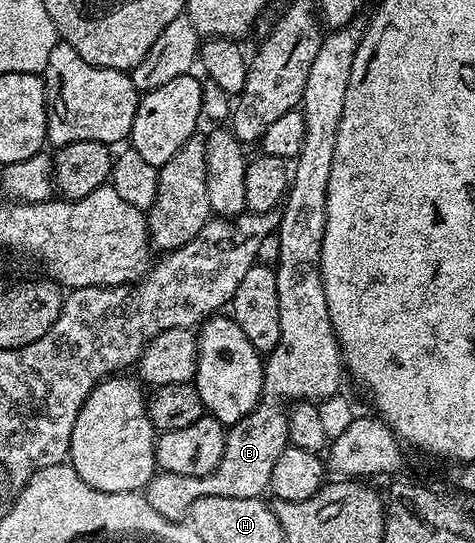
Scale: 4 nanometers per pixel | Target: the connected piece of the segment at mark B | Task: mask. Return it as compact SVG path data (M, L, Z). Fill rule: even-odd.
M355 18L350 22L342 24L340 28L328 31L321 42L321 50L317 50L317 58L313 58L313 67L309 70L309 79L305 81L305 94L303 95L303 103L301 111L305 118L305 138L298 156L293 161L293 175L289 180L289 187L286 197L281 205L279 212L279 226L277 235L281 242L281 254L279 255L278 264L274 265L275 277L277 278L277 310L279 311L279 321L281 322L281 338L277 342L274 350L266 353L265 363L263 366L263 399L259 405L253 409L245 418L241 418L241 422L230 425L227 428L227 437L225 438L225 454L221 454L221 462L217 466L217 470L213 470L204 476L186 476L185 474L169 474L168 472L159 472L154 478L147 483L145 495L149 506L153 506L153 510L157 510L162 517L169 520L183 522L190 517L193 502L197 502L197 498L253 498L260 499L270 489L271 479L273 478L273 466L277 466L277 458L281 458L281 454L289 446L289 426L287 425L287 413L289 405L292 402L318 402L336 395L340 391L339 383L345 377L345 365L343 363L343 351L339 348L339 339L335 337L333 330L333 322L329 318L329 302L325 302L325 286L321 278L321 270L319 269L319 259L321 258L321 242L325 238L325 198L327 197L327 183L329 182L329 170L333 168L333 150L337 146L337 130L341 126L341 118L345 110L345 90L349 90L349 74L353 74L353 58L357 54L357 46L361 46L361 38L363 32L367 29L367 20L363 18Z

